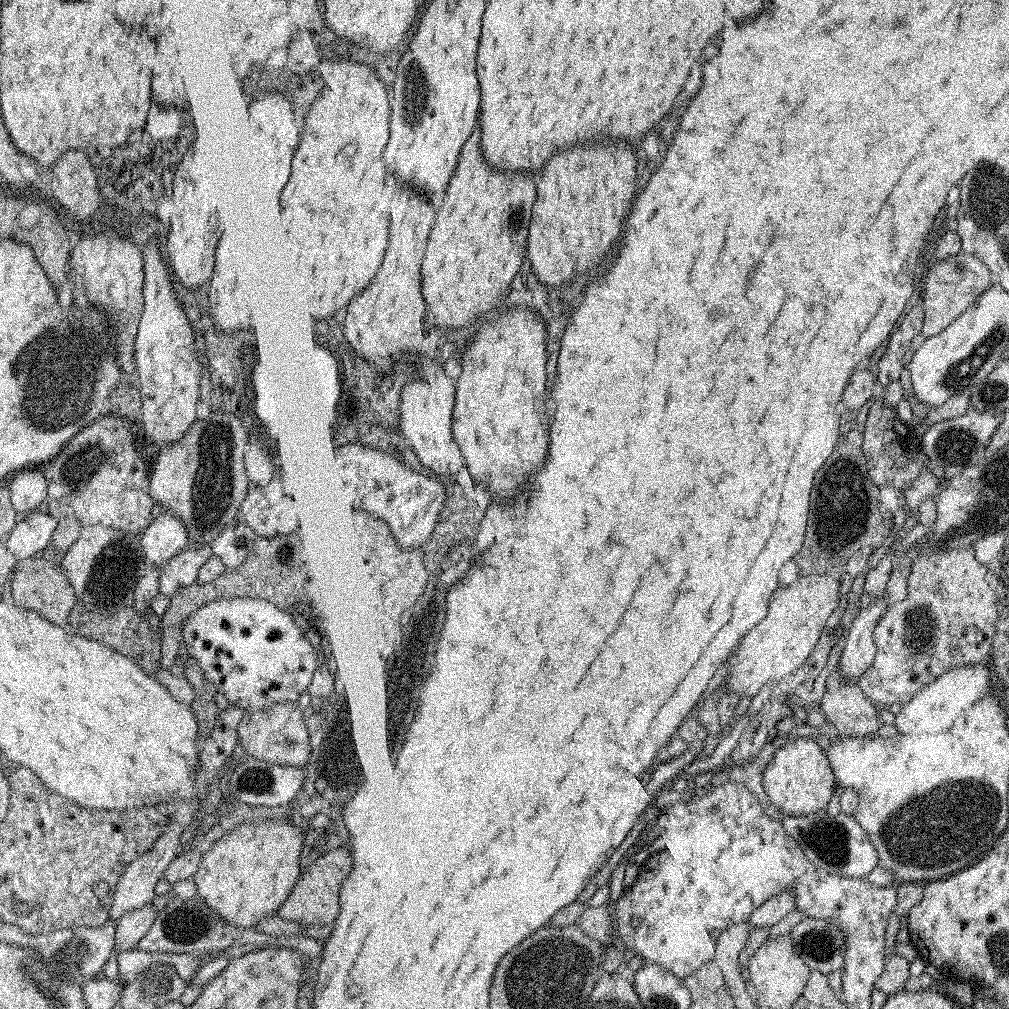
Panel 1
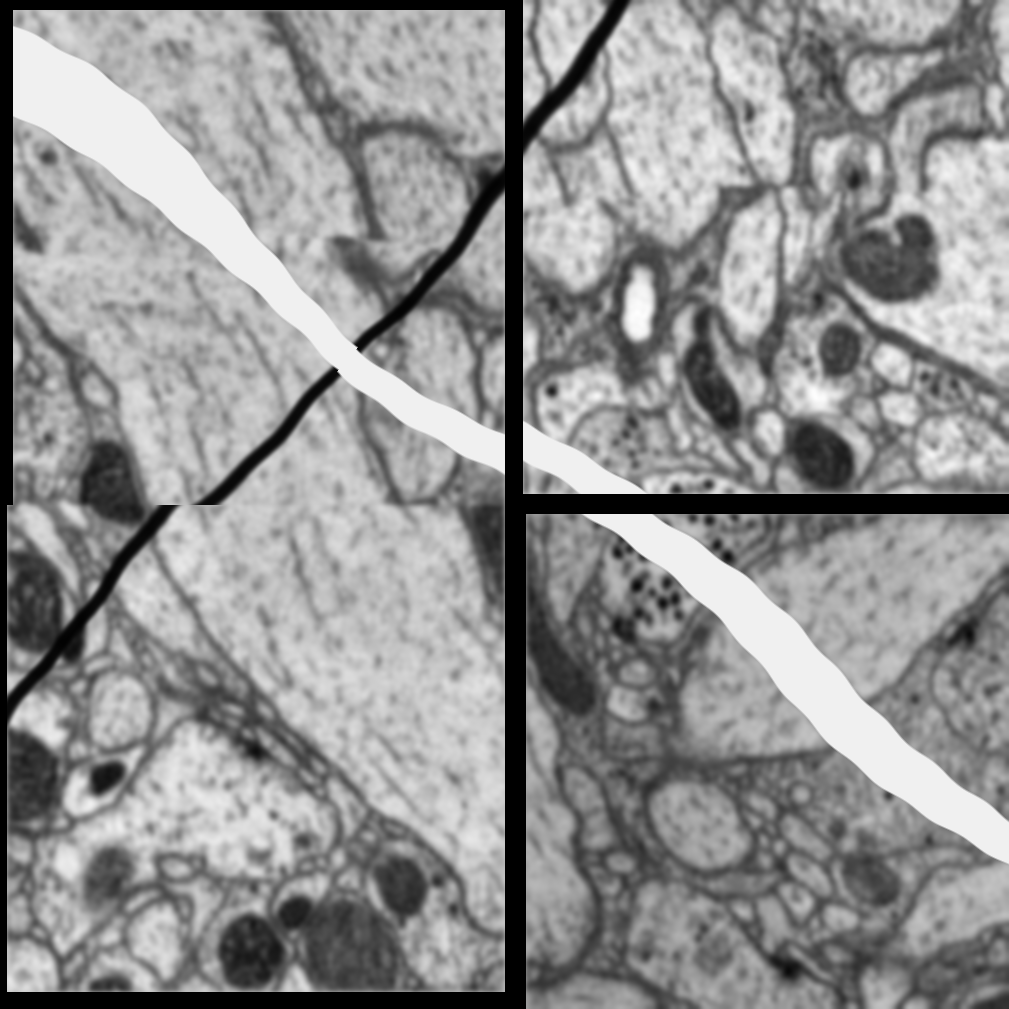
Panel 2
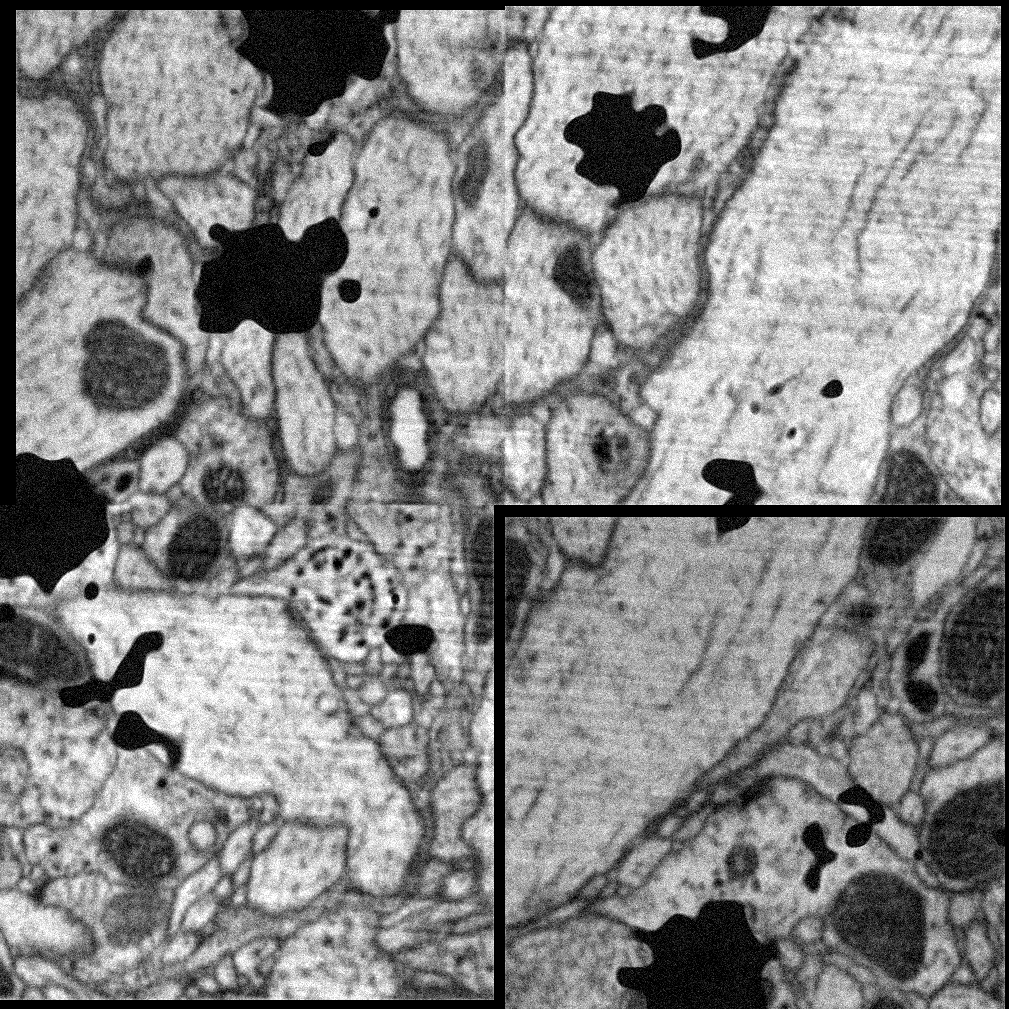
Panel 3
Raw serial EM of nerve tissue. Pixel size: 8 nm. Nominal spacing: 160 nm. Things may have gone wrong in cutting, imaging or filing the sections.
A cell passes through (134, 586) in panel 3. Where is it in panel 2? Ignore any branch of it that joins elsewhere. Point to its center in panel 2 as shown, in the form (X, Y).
(890, 466)

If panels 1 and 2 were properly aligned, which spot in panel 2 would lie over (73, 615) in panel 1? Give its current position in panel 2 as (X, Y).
(857, 475)

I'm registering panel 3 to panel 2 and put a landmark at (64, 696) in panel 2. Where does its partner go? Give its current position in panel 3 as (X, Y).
(929, 750)

